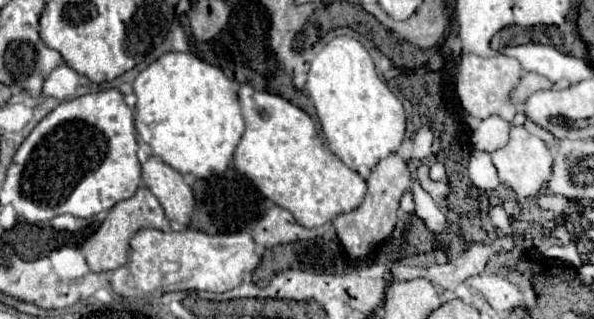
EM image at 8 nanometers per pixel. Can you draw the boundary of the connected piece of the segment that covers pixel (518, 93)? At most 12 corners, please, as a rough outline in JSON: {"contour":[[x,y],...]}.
{"contour":[[526,72],[510,94],[522,106],[530,94],[552,88],[552,82],[536,72]]}

